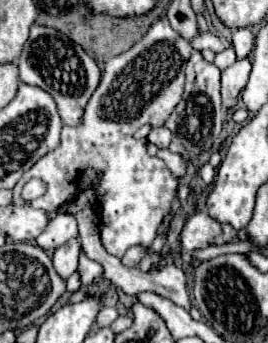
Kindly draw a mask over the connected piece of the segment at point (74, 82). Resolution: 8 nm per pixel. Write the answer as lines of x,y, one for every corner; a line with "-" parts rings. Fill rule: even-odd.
35,23
31,27
31,35
23,47
21,63
17,63
17,65
19,65
21,81
25,81
29,85
37,85
53,95
63,123
81,125
85,105
101,81
101,71
99,71
97,63
81,49
81,45
69,41
69,37
65,37
57,29

